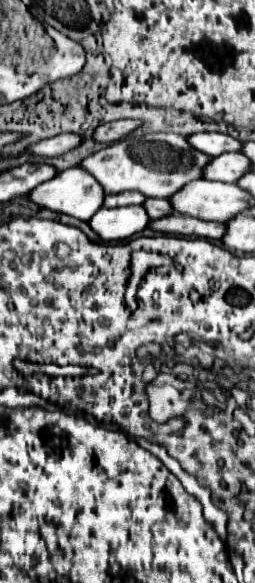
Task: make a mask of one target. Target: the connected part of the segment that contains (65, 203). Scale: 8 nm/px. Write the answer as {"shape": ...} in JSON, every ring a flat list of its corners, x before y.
{"shape":[[68,168,58,172,56,178,30,190,26,198,36,206,86,222,98,208,102,208,104,192,86,170]]}

